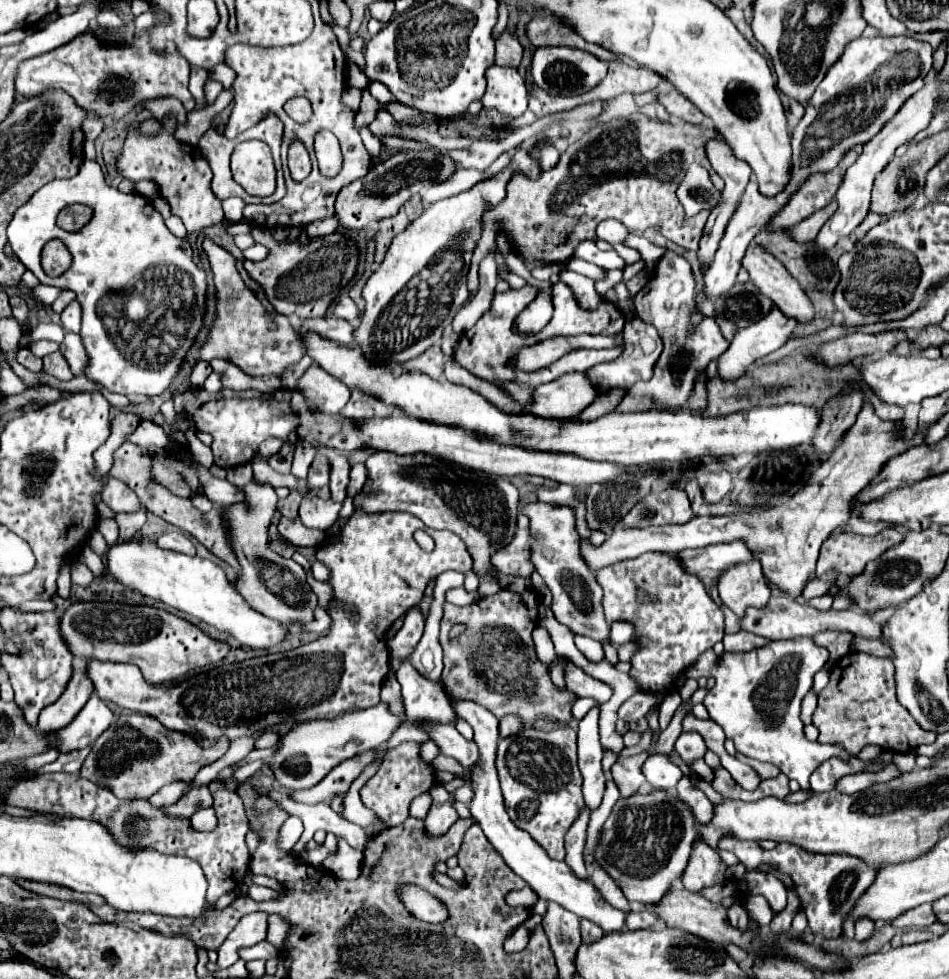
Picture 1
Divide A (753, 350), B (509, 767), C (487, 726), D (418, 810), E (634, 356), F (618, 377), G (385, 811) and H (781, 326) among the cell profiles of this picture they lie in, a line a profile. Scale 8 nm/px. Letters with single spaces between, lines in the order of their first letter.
A H
B
C
D
E F
G

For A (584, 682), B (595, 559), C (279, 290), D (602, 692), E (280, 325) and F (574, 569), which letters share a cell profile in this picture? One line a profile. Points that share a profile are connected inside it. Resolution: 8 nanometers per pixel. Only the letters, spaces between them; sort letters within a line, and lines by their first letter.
A D
B
C
E
F

